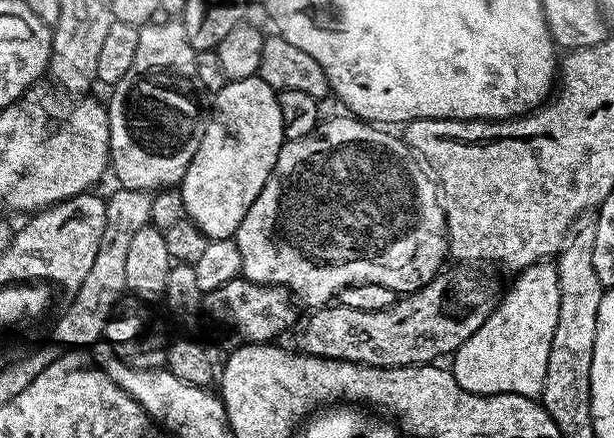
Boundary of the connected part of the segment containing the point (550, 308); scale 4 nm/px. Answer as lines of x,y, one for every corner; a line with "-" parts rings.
550,260
530,265
522,270
513,289
496,306
485,323
452,356
452,375
463,390
473,394
517,394
536,398
543,392
545,371
548,370
549,351
552,349
553,332
560,317
560,277
558,266

